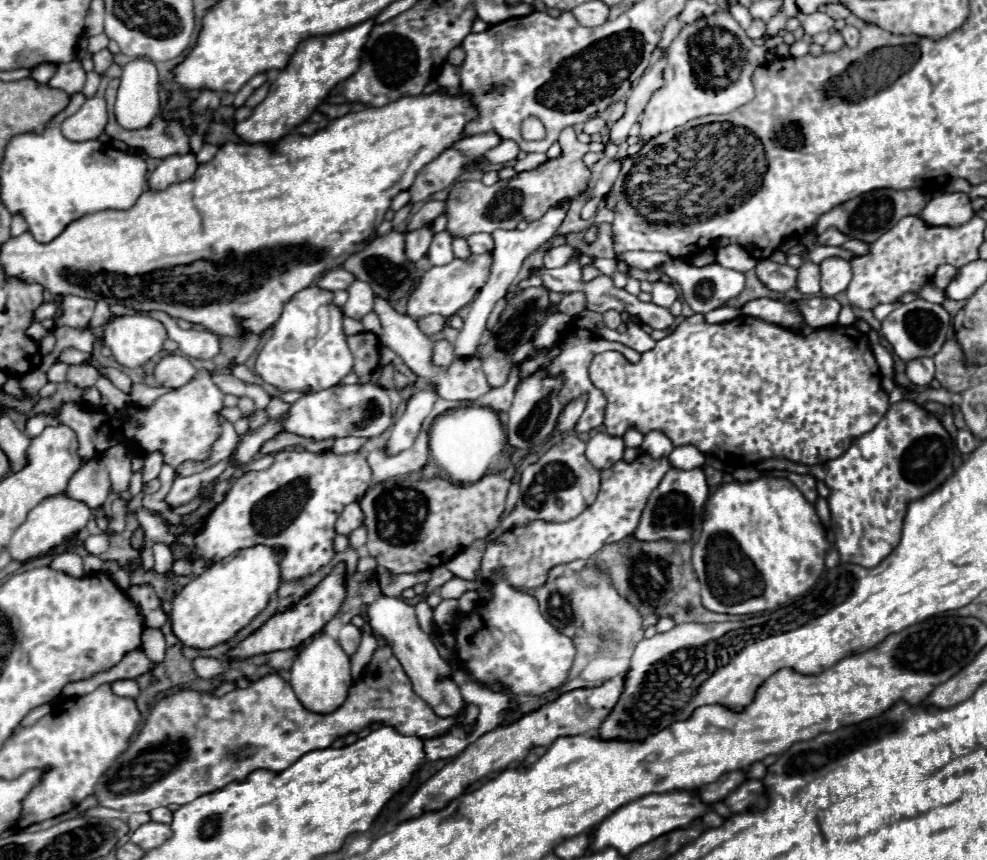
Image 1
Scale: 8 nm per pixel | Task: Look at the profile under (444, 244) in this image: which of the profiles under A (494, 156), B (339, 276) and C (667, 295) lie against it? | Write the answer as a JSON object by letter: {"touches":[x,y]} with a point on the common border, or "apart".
{"A":"apart","B":"apart","C":"apart"}

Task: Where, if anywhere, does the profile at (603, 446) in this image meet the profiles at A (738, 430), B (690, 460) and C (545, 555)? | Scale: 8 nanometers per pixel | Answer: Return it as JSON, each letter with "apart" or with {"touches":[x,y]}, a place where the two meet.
{"A":{"touches":[611,434]},"B":"apart","C":{"touches":[611,464]}}

